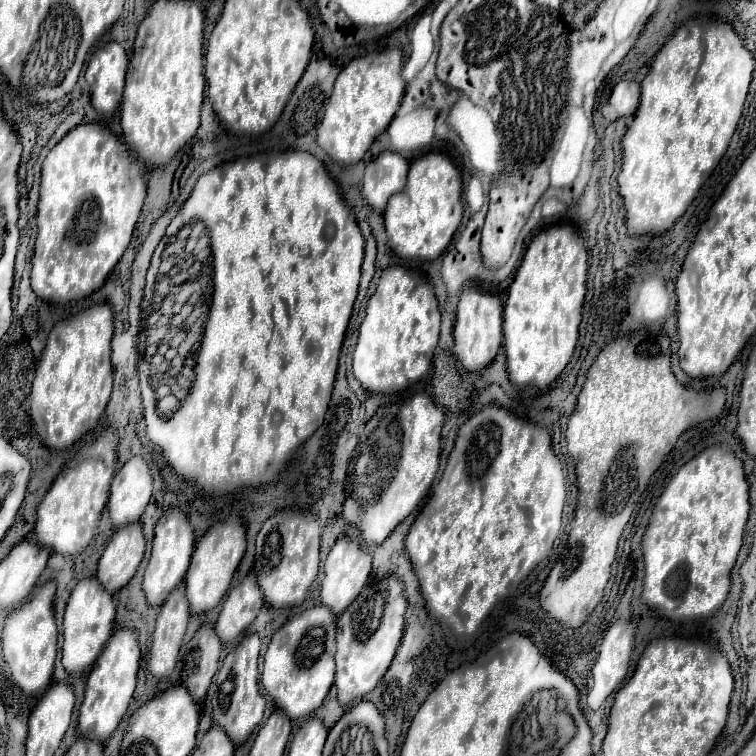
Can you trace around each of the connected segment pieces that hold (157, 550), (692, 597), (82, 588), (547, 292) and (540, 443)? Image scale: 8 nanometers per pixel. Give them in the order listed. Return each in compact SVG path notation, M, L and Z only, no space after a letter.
M168 510L156 524L152 556L144 572L144 592L150 606L154 608L162 606L162 602L166 600L166 594L170 594L170 590L174 590L174 586L178 586L184 580L192 550L194 550L194 530L186 514L180 510Z
M724 444L688 460L658 498L644 540L644 584L640 602L670 620L712 616L726 600L730 572L748 520L748 482L742 462Z
M84 578L76 584L64 614L64 644L62 644L62 664L64 670L70 674L84 674L88 672L102 648L106 646L108 638L112 636L116 604L114 596L104 590L96 578Z
M552 226L532 238L504 306L504 350L512 384L546 388L566 368L578 342L586 276L586 242L572 226Z
M488 404L486 408L482 408L478 414L474 414L468 422L464 422L458 430L456 436L456 444L454 450L448 458L446 470L440 478L440 482L434 486L430 500L426 502L426 506L422 508L422 512L418 514L418 518L414 520L408 536L406 536L406 552L410 556L412 568L420 580L420 592L426 600L426 610L432 618L436 618L438 622L446 624L448 628L456 630L462 636L472 636L478 626L482 624L482 620L488 616L488 612L492 610L492 606L498 602L498 598L510 588L510 586L518 586L552 550L554 540L560 532L562 526L562 510L564 510L564 500L566 500L566 484L564 484L564 472L562 472L562 464L556 458L556 454L552 452L552 440L546 428L522 420L518 416L514 416L512 412L496 406L496 404Z

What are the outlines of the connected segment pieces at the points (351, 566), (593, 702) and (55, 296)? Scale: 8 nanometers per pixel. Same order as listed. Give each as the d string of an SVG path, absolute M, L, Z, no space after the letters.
M344 536L338 538L334 544L334 550L330 550L326 564L324 564L324 580L322 580L322 592L320 592L320 600L326 608L330 608L336 616L342 614L342 610L346 610L346 606L350 606L350 602L354 602L354 598L362 592L362 588L368 582L368 574L370 574L370 564L372 564L372 556L360 548L358 542L354 542L352 538Z
M618 620L612 624L600 644L600 656L592 668L594 686L588 694L588 706L600 710L608 696L616 692L630 666L630 656L634 648L634 624L630 620Z
M80 124L70 130L46 156L40 178L40 200L36 212L38 236L32 256L32 290L50 304L68 304L96 292L126 252L142 202L146 198L148 170L108 128Z

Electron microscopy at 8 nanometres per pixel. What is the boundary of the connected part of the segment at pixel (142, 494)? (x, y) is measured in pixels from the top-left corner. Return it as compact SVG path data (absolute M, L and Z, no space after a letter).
M142 456L130 458L114 476L108 496L110 526L120 530L130 522L138 522L152 498L152 476Z

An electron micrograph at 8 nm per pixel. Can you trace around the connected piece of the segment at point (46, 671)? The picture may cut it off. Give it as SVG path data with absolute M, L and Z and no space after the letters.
M46 582L30 602L24 606L16 608L4 624L4 636L2 636L2 650L4 658L10 666L14 682L22 688L24 694L38 698L48 690L52 684L52 672L54 672L54 660L56 660L56 650L58 650L58 626L54 618L54 592L56 584Z

